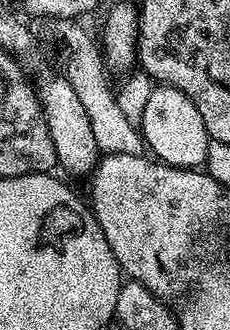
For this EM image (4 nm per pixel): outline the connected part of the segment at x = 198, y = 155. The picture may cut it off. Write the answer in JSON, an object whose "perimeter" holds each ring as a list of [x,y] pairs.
{"perimeter":[[[159,85],[154,89],[156,91],[152,90],[145,101],[147,132],[142,134],[151,135],[151,141],[146,145],[150,154],[170,167],[198,168],[207,158],[209,136],[201,113],[197,113],[197,105],[175,87]]]}

